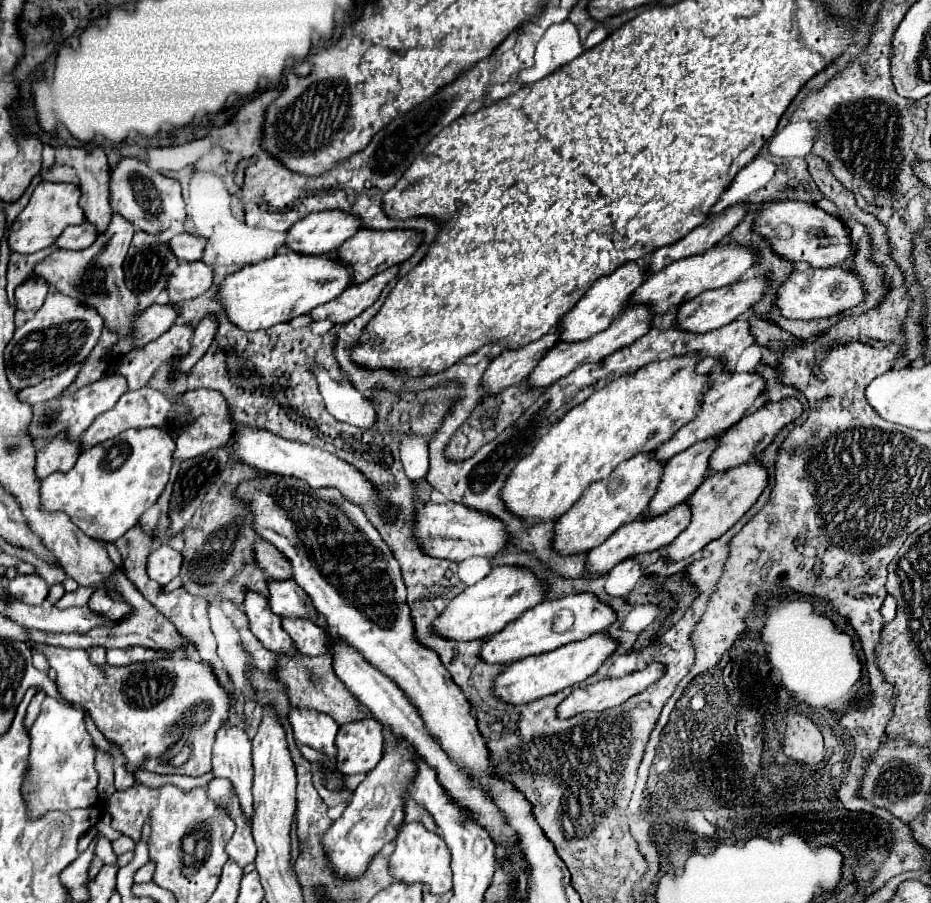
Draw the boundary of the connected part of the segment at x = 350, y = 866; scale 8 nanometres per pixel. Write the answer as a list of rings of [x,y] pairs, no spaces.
[[[396,736],[384,746],[384,752],[378,766],[366,774],[366,780],[354,790],[348,808],[322,836],[322,848],[330,860],[330,868],[342,880],[360,878],[384,844],[396,838],[396,826],[404,822],[404,794],[408,794],[408,786],[416,776],[418,756]]]

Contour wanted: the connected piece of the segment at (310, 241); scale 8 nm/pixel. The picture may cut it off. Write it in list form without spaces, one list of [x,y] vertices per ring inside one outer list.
[[[340,210],[310,214],[288,230],[284,246],[304,256],[332,254],[358,230],[360,220],[352,214],[340,214]]]

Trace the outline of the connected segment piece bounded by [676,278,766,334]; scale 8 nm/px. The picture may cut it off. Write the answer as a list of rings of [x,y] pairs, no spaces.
[[[750,278],[744,282],[736,282],[730,286],[722,286],[710,292],[702,292],[700,296],[684,302],[678,306],[676,310],[676,326],[680,330],[692,332],[692,334],[704,334],[716,328],[722,328],[726,324],[730,324],[732,320],[736,320],[736,316],[744,314],[754,302],[758,302],[762,298],[762,292],[766,288],[766,280],[764,278]]]

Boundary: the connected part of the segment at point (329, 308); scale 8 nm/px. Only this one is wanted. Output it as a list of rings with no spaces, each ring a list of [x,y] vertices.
[[[392,266],[376,276],[372,276],[368,282],[348,286],[340,298],[334,298],[332,302],[326,302],[324,306],[316,306],[314,310],[308,312],[308,316],[318,322],[318,320],[330,320],[332,324],[346,324],[352,318],[356,318],[360,312],[364,312],[368,306],[376,302],[384,286],[398,274],[398,266]]]

